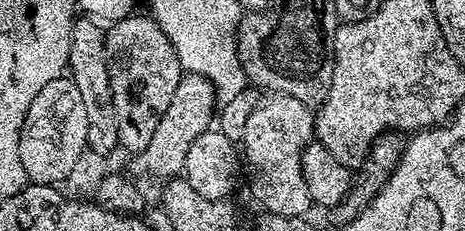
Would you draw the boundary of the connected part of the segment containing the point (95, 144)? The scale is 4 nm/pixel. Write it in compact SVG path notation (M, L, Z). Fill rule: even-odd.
M93 19L74 20L69 47L69 64L67 73L79 89L87 114L88 152L109 153L119 145L119 123L115 123L113 114L113 96L109 72L105 66L105 33L102 26Z

